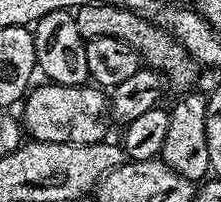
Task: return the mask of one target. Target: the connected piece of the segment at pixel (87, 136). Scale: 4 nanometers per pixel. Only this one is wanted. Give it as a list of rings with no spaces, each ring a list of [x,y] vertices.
[[[43,82],[43,87],[35,86],[25,96],[21,104],[22,115],[20,122],[25,134],[35,143],[40,141],[52,141],[53,143],[96,143],[103,138],[106,131],[106,119],[108,123],[108,99],[97,86],[62,85],[53,82]]]

